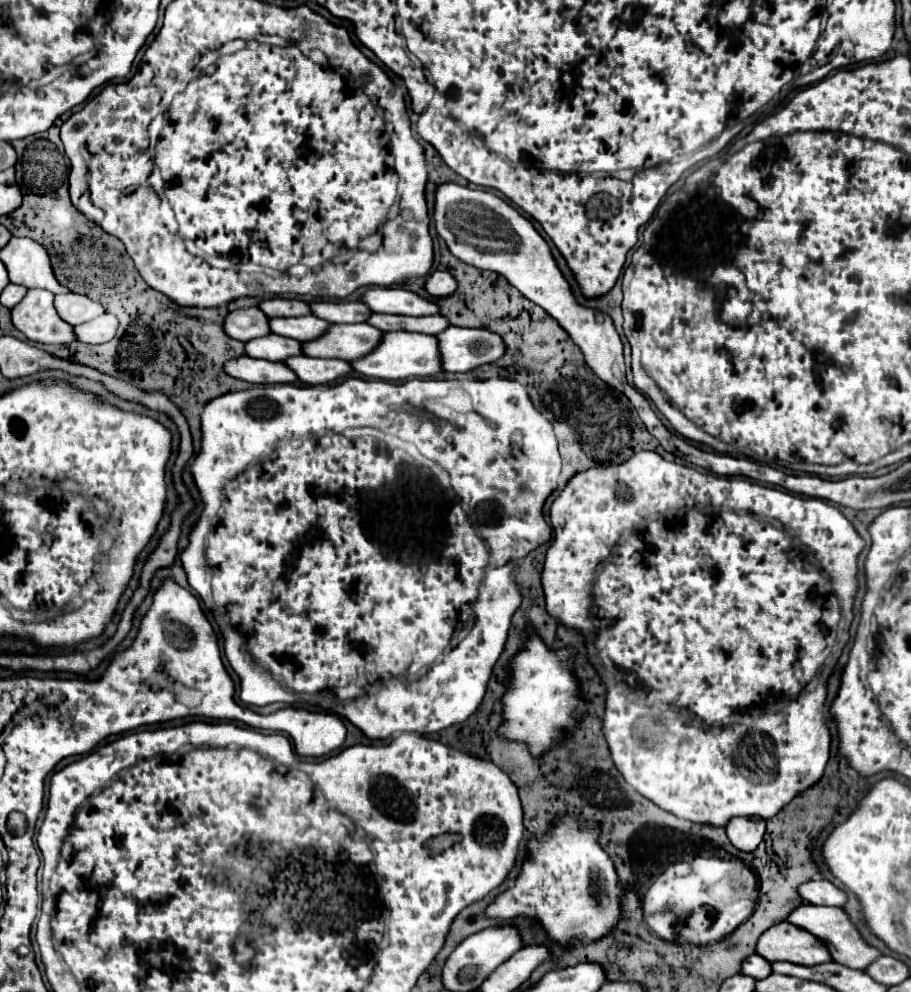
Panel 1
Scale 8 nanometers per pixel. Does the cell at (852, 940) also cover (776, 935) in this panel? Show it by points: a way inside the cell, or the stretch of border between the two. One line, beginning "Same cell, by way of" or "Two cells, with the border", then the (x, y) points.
Two cells, with the border (787, 921), (810, 932), (814, 937), (820, 938), (829, 949), (833, 961)

